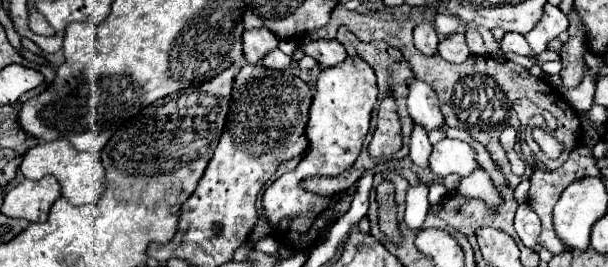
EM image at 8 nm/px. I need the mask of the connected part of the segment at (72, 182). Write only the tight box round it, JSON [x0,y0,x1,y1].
[20,138,106,206]

